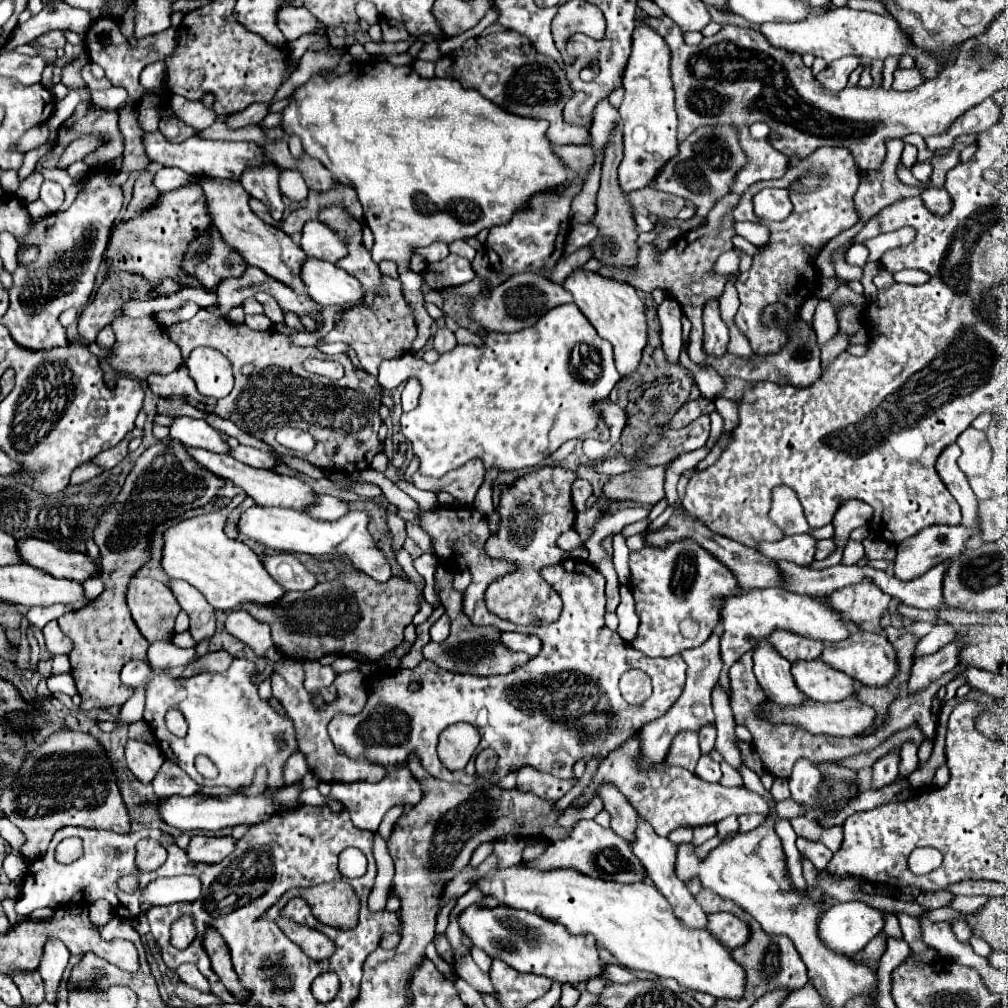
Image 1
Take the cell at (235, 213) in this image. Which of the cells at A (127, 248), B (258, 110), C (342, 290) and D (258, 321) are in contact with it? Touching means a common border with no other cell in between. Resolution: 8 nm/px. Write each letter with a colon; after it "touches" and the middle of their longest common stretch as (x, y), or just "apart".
A: touches (204, 204)
B: apart
C: touches (300, 273)
D: apart

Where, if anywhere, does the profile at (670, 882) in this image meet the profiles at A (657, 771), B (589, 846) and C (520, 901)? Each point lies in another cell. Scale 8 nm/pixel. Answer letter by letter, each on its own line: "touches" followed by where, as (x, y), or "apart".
A: touches (652, 826)
B: touches (638, 858)
C: touches (674, 912)

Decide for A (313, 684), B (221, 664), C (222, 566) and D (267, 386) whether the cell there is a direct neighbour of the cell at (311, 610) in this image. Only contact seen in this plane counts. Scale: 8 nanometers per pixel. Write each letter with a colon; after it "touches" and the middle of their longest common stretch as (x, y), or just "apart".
A: touches (311, 661)
B: apart
C: touches (261, 604)
D: apart

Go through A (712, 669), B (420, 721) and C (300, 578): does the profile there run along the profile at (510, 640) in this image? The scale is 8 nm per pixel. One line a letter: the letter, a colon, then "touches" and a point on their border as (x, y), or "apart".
A: apart
B: touches (540, 640)
C: apart

